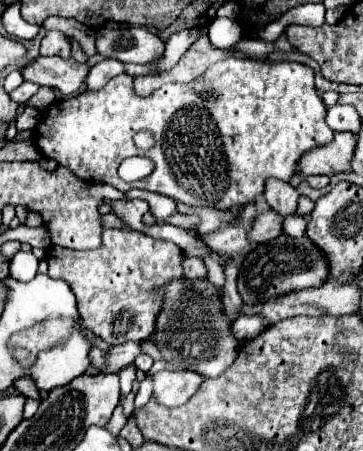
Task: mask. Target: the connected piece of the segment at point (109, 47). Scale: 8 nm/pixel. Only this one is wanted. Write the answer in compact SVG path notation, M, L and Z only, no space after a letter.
M102 28L96 34L96 50L120 62L150 64L164 54L164 42L148 28Z

